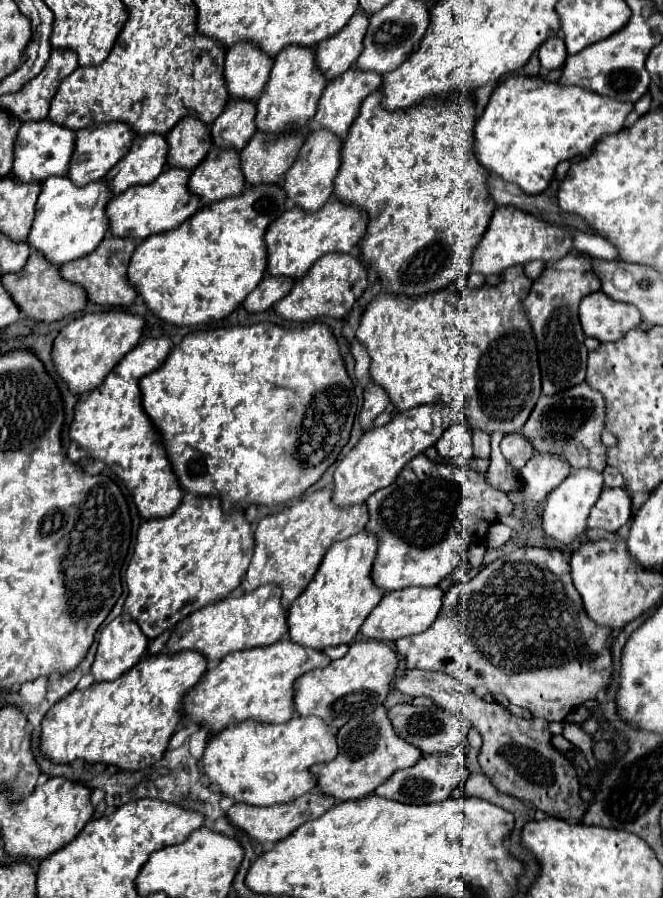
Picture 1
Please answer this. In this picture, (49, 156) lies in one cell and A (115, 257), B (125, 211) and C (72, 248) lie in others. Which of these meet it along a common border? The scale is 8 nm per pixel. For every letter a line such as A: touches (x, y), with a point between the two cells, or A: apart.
A: apart
B: apart
C: touches (54, 175)

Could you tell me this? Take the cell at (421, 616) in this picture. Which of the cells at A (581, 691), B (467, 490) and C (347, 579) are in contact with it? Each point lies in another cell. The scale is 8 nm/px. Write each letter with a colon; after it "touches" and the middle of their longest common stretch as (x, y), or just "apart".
A: touches (415, 634)
B: touches (412, 586)
C: touches (370, 612)

